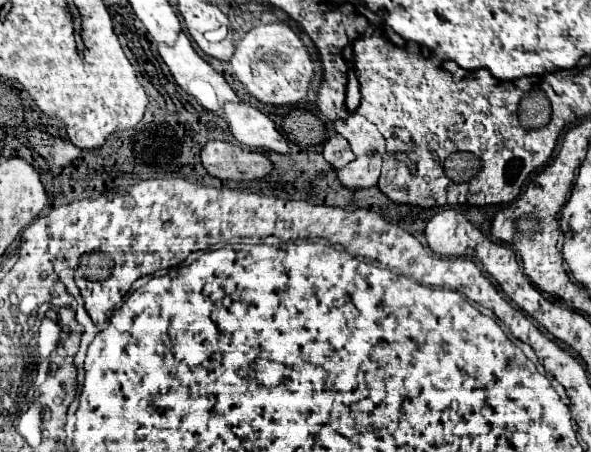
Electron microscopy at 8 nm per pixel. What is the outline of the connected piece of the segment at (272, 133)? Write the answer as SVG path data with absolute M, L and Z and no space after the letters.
M227 105L223 117L227 119L233 137L249 149L265 149L281 155L291 151L287 139L277 131L275 123L251 105Z

